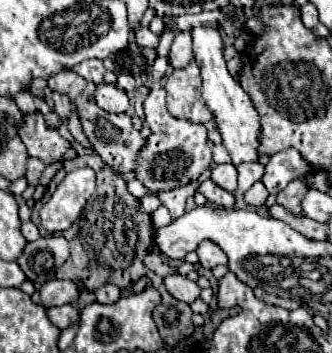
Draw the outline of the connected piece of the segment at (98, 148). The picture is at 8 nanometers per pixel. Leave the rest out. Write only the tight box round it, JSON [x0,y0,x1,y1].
[49,71,145,173]

